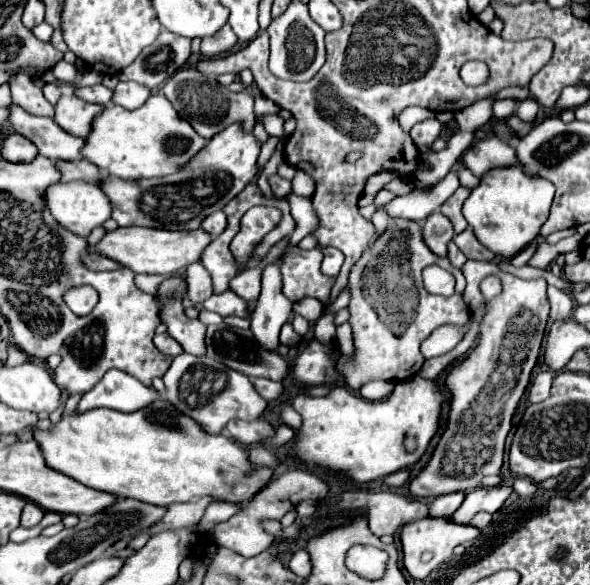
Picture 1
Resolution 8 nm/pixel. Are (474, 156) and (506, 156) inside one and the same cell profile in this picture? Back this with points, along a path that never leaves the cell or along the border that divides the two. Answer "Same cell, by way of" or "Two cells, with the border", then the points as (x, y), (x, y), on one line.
Same cell, by way of (486, 151)

